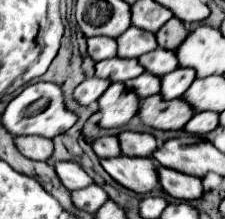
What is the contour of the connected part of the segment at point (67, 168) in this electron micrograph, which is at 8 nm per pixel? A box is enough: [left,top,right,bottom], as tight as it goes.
[56,162,94,190]

